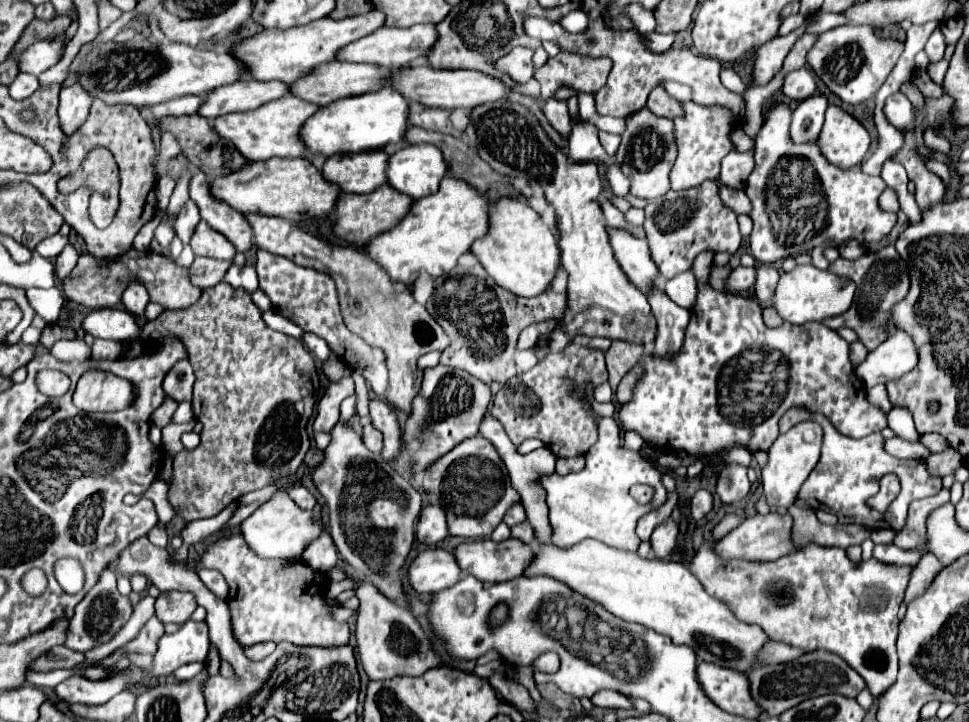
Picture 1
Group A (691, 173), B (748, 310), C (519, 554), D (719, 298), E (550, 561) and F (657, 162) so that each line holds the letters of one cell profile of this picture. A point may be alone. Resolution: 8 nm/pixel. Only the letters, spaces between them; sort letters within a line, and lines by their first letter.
A
B D
C
E
F

